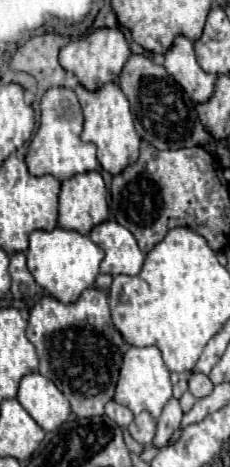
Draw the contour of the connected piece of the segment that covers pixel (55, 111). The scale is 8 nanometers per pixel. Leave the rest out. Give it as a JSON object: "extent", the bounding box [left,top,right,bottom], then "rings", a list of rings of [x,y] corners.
{"extent":[26,88,100,182],"rings":[[[50,88],[40,100],[40,126],[26,154],[28,172],[32,176],[50,174],[64,182],[76,174],[98,170],[100,166],[96,160],[96,146],[82,142],[80,134],[82,134],[82,108],[78,104],[76,94],[68,88]]]}

